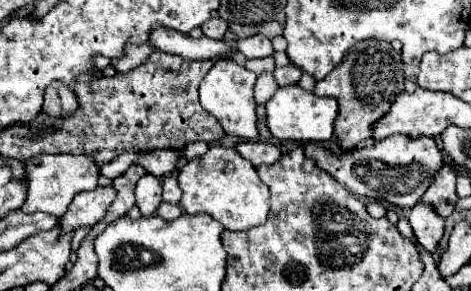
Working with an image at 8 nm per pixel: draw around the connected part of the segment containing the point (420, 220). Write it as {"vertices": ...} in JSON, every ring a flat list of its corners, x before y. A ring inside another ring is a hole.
{"vertices":[[417,203,409,211,409,223,411,223,413,233,419,239,419,243,429,253,435,253,437,245,443,237,443,219,439,219,439,215,429,205]]}

